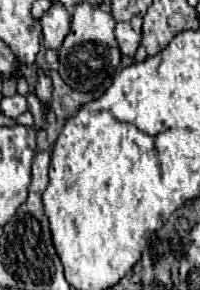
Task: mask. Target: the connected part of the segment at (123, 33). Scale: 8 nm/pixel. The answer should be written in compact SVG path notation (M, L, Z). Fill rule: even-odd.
M117 22L117 28L115 28L115 36L117 36L117 42L119 42L119 50L123 56L135 56L139 44L141 44L141 36L133 32L133 28L129 26L129 22Z

